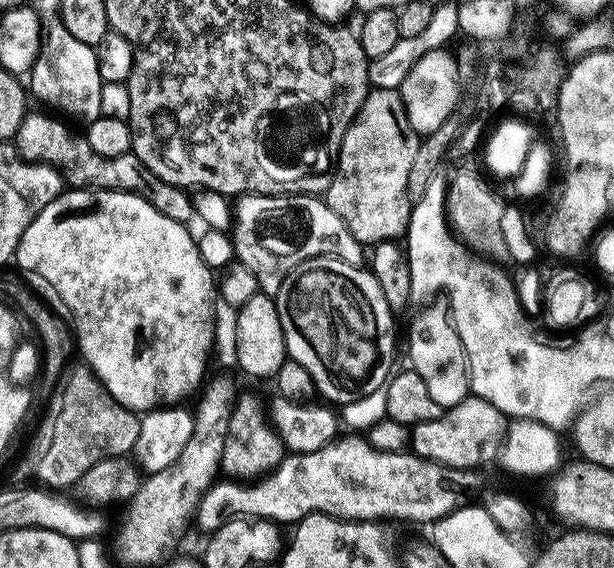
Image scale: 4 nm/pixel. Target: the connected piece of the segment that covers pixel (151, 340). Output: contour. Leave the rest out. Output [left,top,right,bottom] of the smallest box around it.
[16,190,216,414]

